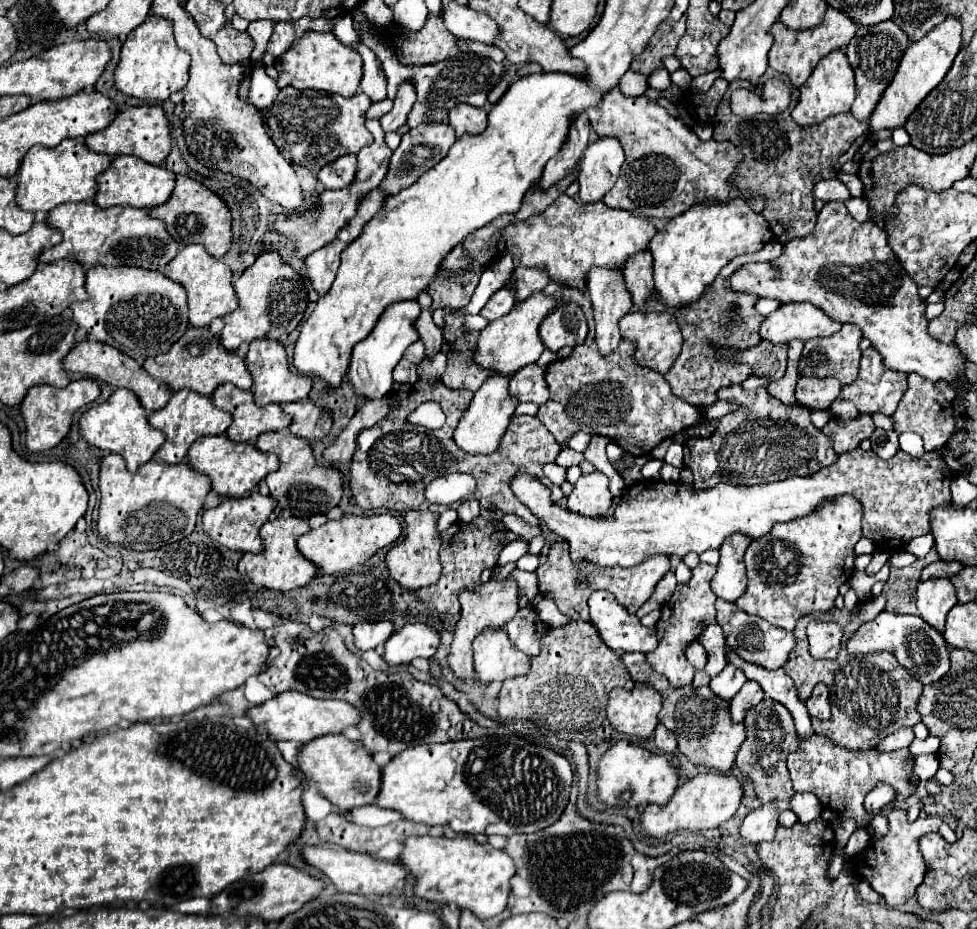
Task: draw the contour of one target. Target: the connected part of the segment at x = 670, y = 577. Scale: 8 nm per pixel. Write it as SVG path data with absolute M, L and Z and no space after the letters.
M669 571L669 573L663 577L663 581L659 581L659 583L657 583L657 587L655 587L653 595L651 595L643 605L641 605L641 609L637 611L637 615L639 615L639 617L643 617L643 615L651 613L653 609L661 609L661 607L671 599L671 595L673 595L675 587L677 587L675 575Z

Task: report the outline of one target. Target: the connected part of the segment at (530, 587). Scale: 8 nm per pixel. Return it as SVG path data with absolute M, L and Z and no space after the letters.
M513 569L509 573L509 579L513 579L515 583L519 583L517 587L523 591L523 595L527 597L529 605L537 607L539 601L543 599L543 595L539 593L539 587L537 587L537 575L535 573L527 573L527 571L519 571L519 569Z

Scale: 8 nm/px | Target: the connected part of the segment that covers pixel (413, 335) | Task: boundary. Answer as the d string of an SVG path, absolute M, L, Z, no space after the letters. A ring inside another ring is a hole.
M399 301L399 305L391 305L391 309L383 311L383 317L379 317L379 325L375 325L371 331L371 337L365 337L359 345L355 345L347 377L359 399L381 399L391 393L393 367L403 357L403 351L419 339L419 333L415 329L419 315L421 307L417 301Z

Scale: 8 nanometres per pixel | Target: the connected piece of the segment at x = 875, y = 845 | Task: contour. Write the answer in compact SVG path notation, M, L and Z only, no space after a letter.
M891 809L887 813L887 819L889 819L889 835L883 837L881 841L873 841L865 851L865 859L863 853L857 855L853 859L853 867L859 877L869 881L869 885L873 883L873 889L889 903L889 907L897 907L903 905L909 897L913 897L917 885L923 881L923 859L919 857L917 847L919 837L925 833L939 833L945 839L957 839L957 837L953 829L939 817L927 817L909 823L903 809Z

